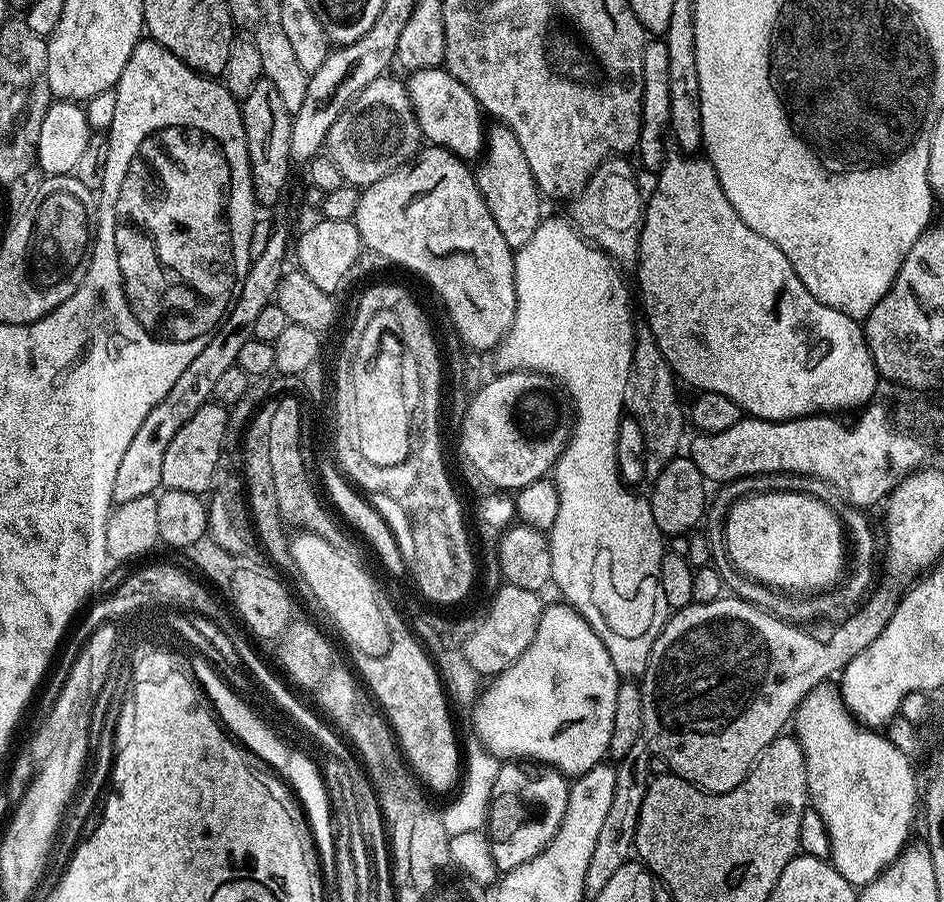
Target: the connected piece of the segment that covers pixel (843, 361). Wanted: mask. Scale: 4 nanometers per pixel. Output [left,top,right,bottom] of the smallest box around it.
[638,155,878,420]

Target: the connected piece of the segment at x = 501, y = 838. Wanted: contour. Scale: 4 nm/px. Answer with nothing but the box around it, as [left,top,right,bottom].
[486,763,569,874]

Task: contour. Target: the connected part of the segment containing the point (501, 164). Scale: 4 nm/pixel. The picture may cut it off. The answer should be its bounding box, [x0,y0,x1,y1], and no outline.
[475,126,542,250]

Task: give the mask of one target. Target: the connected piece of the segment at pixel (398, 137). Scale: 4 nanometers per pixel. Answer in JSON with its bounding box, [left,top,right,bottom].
[326,76,421,186]

